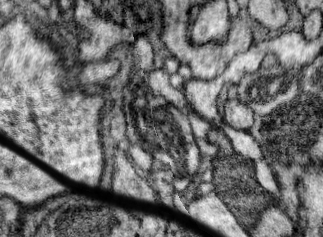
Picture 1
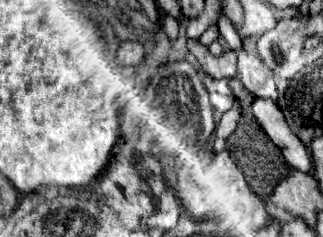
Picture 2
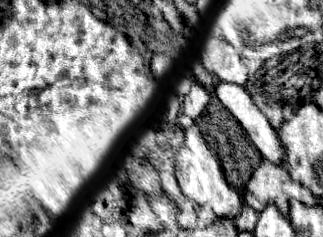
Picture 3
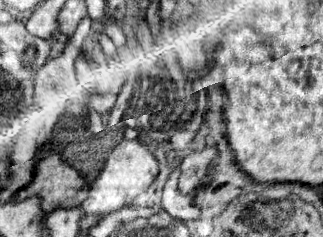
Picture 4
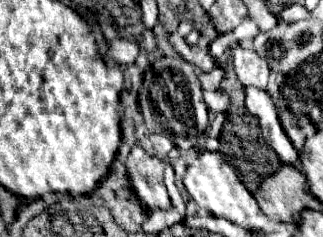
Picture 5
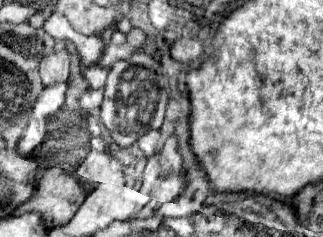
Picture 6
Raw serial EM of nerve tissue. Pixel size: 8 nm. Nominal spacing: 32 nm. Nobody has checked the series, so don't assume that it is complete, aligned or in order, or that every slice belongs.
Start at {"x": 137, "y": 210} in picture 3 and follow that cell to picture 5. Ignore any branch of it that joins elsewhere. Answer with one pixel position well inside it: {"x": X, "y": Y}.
{"x": 158, "y": 220}

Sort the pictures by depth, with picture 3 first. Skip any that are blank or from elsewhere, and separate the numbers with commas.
3, 2, 4, 5, 6, 1

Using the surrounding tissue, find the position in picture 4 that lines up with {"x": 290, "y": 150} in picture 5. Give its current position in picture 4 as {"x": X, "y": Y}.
{"x": 21, "y": 149}

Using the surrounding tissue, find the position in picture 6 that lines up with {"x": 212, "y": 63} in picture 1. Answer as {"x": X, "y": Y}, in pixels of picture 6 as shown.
{"x": 84, "y": 22}

